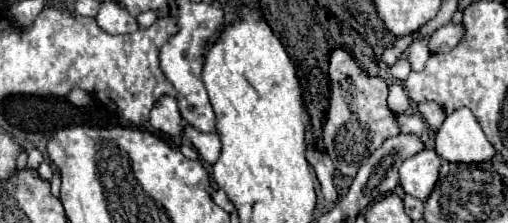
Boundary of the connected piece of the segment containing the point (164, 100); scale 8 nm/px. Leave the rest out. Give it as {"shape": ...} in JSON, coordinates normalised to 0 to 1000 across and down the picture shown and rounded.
{"shape":[[[317,430],[301,493],[297,493],[297,565],[329,610],[356,610],[360,565],[356,565],[356,511],[348,484],[348,448],[337,430]]]}

